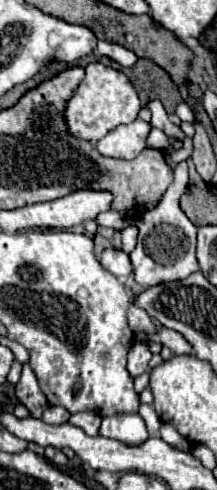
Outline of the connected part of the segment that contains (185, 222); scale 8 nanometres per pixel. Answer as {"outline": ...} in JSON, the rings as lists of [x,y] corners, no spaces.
{"outline":[[[186,160],[176,164],[174,168],[174,184],[166,190],[162,200],[154,210],[146,210],[134,218],[134,226],[138,226],[138,244],[130,252],[130,260],[134,266],[136,282],[144,288],[152,288],[164,282],[184,280],[198,270],[196,260],[196,226],[186,218],[178,200],[188,188],[188,164]]]}

